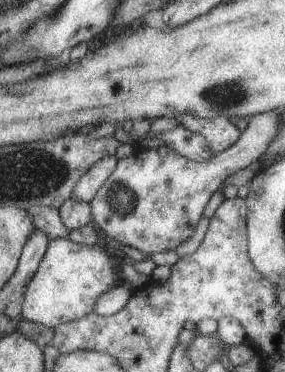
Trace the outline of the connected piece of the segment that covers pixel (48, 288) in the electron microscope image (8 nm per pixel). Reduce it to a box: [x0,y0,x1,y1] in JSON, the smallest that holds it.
[24,237,115,329]

